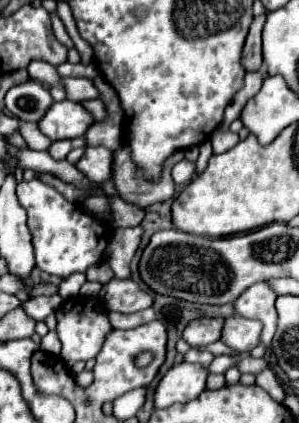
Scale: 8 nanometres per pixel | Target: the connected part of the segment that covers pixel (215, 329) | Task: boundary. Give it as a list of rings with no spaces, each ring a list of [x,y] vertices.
[[[216,317],[216,319],[196,319],[194,323],[190,323],[184,331],[184,339],[192,345],[192,347],[206,347],[214,341],[218,341],[222,337],[222,325],[224,325],[224,319],[222,317]]]

